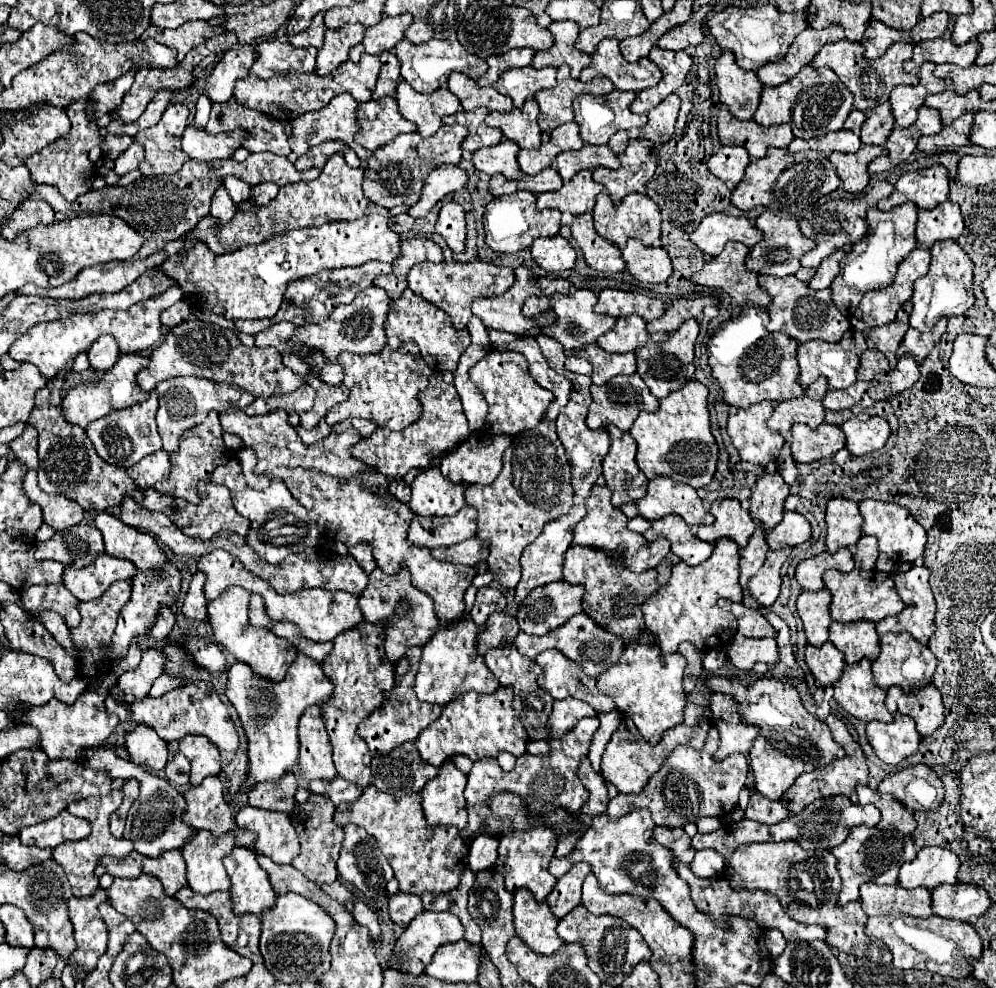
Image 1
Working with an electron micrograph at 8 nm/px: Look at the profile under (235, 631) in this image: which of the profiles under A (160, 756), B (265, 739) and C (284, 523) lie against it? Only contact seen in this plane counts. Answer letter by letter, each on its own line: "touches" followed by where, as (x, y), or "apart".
A: apart
B: touches (264, 676)
C: apart

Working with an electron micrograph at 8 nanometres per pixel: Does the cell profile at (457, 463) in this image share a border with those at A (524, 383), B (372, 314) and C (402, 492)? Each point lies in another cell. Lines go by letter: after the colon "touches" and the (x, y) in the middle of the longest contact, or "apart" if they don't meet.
A: touches (495, 434)
B: apart
C: apart

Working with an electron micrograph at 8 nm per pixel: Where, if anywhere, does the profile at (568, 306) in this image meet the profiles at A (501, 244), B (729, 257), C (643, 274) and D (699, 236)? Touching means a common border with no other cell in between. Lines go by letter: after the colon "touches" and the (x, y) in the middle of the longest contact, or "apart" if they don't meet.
A: apart
B: apart
C: apart
D: apart

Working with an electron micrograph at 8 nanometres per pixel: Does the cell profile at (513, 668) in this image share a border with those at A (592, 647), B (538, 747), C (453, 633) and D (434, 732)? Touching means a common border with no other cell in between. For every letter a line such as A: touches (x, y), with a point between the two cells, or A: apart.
A: touches (520, 652)
B: touches (539, 739)
C: touches (491, 671)
D: touches (515, 711)

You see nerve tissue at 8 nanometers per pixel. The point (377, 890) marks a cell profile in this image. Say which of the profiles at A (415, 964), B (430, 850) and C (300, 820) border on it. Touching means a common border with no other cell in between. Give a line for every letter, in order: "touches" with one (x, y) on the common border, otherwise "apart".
A: apart
B: touches (376, 843)
C: touches (340, 850)

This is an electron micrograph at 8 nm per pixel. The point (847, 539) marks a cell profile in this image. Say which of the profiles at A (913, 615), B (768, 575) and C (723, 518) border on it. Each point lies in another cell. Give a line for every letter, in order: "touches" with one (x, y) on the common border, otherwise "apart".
A: apart
B: apart
C: apart

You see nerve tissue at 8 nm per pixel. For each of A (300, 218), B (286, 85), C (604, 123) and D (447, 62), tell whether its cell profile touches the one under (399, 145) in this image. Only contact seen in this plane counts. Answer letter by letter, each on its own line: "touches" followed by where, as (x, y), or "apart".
A: touches (362, 187)
B: apart
C: apart
D: apart

